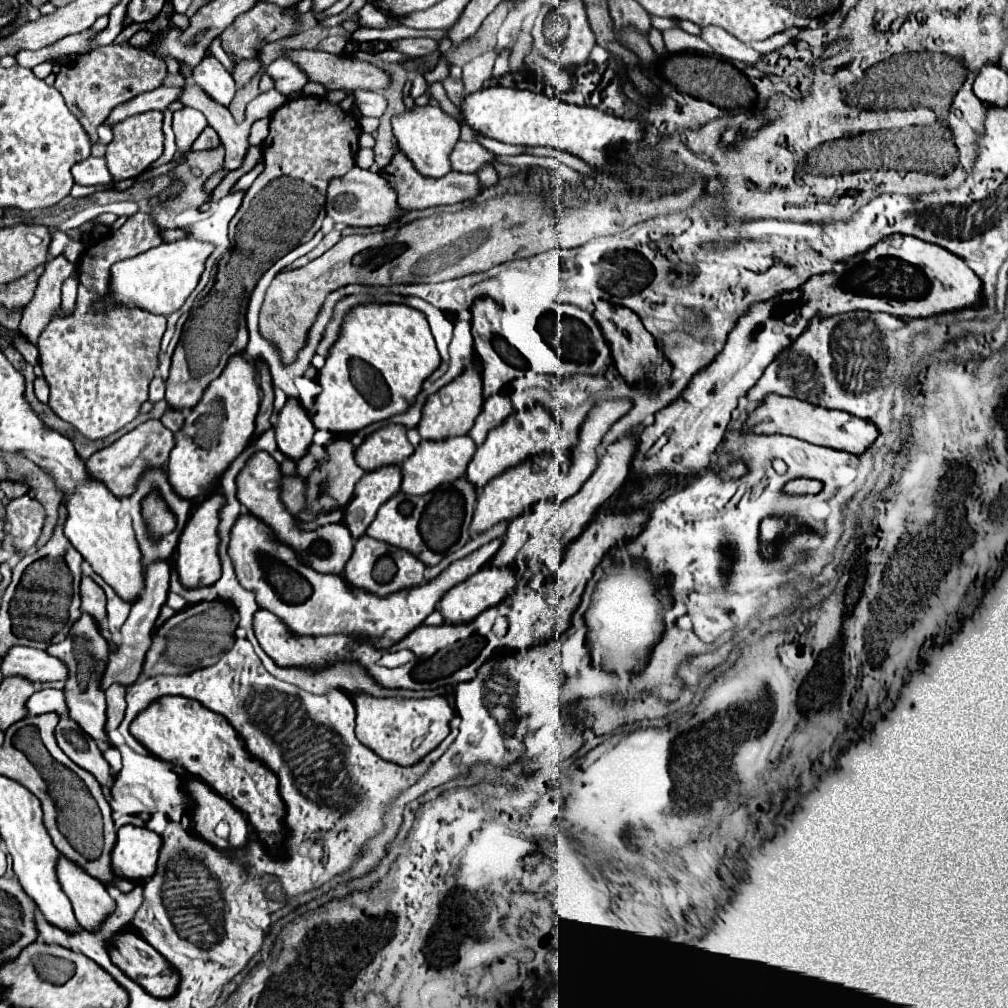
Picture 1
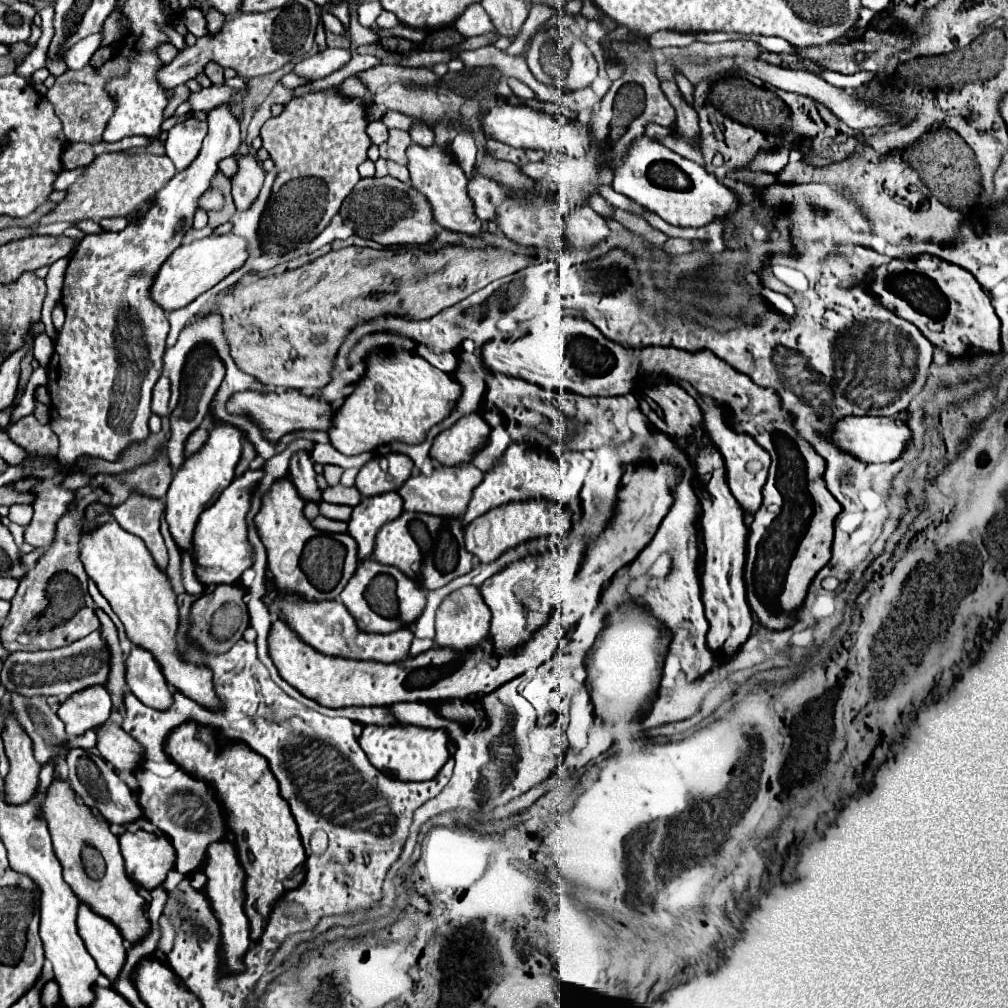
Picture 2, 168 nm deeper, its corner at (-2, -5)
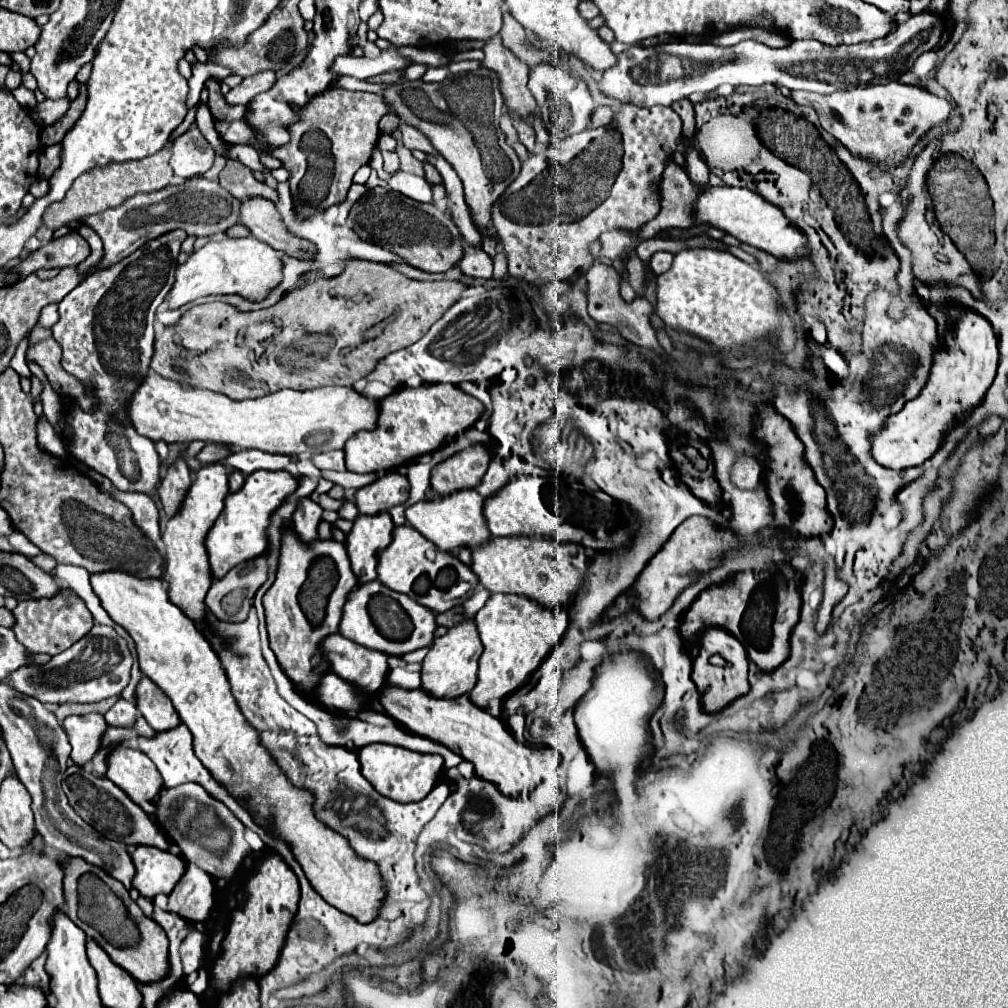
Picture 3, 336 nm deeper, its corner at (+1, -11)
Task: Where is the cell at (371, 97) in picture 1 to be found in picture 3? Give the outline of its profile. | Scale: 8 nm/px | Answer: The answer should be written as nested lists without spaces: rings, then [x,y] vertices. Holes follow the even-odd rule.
[[[399,124],[399,130],[401,130],[401,138],[403,138],[405,148],[409,148],[409,150],[421,150],[421,152],[437,156],[437,152],[433,150],[429,138],[425,138],[425,134],[421,134],[417,128],[413,128],[409,124]]]

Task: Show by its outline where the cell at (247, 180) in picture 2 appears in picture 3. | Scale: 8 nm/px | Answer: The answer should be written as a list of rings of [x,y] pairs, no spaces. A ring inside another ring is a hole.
[[[251,196],[249,200],[241,200],[241,224],[251,230],[255,238],[271,244],[277,250],[283,250],[291,256],[307,256],[313,254],[313,246],[301,242],[287,234],[275,204],[265,200],[263,196]]]

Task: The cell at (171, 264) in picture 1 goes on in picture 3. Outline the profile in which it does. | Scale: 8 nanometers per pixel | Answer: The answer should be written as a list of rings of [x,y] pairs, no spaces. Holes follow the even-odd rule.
[[[255,236],[211,240],[203,248],[191,252],[187,260],[179,264],[167,306],[175,310],[209,294],[235,294],[235,292],[253,300],[261,300],[269,292],[269,288],[281,282],[281,278],[283,276],[279,254],[269,244],[257,240]]]

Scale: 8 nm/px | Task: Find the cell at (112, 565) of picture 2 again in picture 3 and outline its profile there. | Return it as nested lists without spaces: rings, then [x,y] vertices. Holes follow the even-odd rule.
[[[109,570],[109,572],[91,574],[91,586],[93,586],[95,594],[99,596],[105,612],[111,616],[111,620],[117,622],[119,626],[123,626],[129,632],[129,636],[133,638],[141,672],[145,676],[149,676],[171,698],[177,714],[181,716],[181,722],[193,734],[193,746],[195,746],[197,758],[205,764],[205,768],[209,768],[213,778],[219,780],[221,784],[225,784],[229,788],[229,792],[235,798],[239,798],[239,802],[247,804],[247,808],[251,810],[251,814],[255,816],[255,820],[259,824],[273,828],[273,832],[279,838],[283,838],[291,844],[293,854],[299,860],[299,864],[303,866],[311,886],[321,896],[325,896],[325,900],[329,904],[333,904],[341,912],[347,912],[349,916],[357,918],[359,922],[371,922],[377,916],[379,904],[385,896],[385,890],[381,884],[383,880],[379,876],[377,866],[373,862],[365,862],[365,860],[357,858],[357,854],[351,850],[351,846],[347,844],[345,838],[341,838],[337,832],[333,832],[325,824],[321,824],[313,816],[311,794],[303,792],[303,790],[299,792],[297,788],[293,788],[293,784],[289,784],[289,780],[277,770],[277,764],[271,760],[267,750],[259,744],[257,732],[253,732],[253,728],[245,722],[243,714],[239,712],[237,702],[229,690],[225,670],[223,670],[217,654],[213,652],[209,640],[197,628],[197,624],[185,616],[183,610],[175,608],[175,604],[169,600],[165,582],[161,578],[141,578],[141,576],[125,572],[125,570]]]

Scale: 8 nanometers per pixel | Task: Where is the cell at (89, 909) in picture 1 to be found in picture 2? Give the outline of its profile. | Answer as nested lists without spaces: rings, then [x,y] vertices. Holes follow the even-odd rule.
[[[80,904],[78,932],[90,956],[96,960],[98,970],[110,982],[116,982],[126,962],[126,950],[122,946],[122,938],[116,926],[112,926],[112,922],[106,922],[106,918],[100,918],[98,914],[92,914],[88,906]]]

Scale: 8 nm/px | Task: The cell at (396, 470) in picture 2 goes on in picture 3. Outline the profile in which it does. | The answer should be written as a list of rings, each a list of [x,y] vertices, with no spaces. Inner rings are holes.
[[[395,470],[359,488],[355,494],[359,512],[369,516],[383,510],[391,510],[397,504],[405,504],[407,498],[409,498],[409,480],[405,480],[405,476]]]

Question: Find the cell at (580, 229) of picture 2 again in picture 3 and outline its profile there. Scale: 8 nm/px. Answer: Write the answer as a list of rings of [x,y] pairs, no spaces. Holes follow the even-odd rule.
[[[595,240],[589,246],[589,252],[593,252],[593,264],[589,266],[589,270],[585,274],[585,278],[587,278],[587,290],[589,290],[589,316],[593,320],[597,320],[597,322],[605,322],[605,324],[615,326],[621,332],[621,336],[627,338],[629,342],[633,342],[637,346],[653,348],[659,354],[663,354],[663,350],[661,350],[661,346],[657,344],[657,338],[655,338],[655,328],[649,322],[649,316],[653,312],[653,306],[645,298],[635,298],[629,304],[621,298],[621,294],[619,294],[621,276],[619,276],[619,272],[613,266],[603,264],[599,260],[599,250],[601,250],[601,242]]]

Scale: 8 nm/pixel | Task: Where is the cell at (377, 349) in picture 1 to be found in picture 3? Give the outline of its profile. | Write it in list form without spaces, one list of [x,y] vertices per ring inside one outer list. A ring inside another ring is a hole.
[[[423,384],[421,388],[399,388],[379,400],[379,420],[373,430],[361,430],[345,444],[345,466],[351,472],[383,472],[417,456],[437,450],[447,438],[455,438],[473,426],[483,412],[481,402],[467,396],[455,384]]]

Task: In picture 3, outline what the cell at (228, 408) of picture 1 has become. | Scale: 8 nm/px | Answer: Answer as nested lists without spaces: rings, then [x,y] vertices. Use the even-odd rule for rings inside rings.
[[[213,462],[213,464],[201,466],[199,470],[195,470],[193,482],[181,502],[181,508],[177,510],[175,516],[167,520],[165,532],[163,532],[171,602],[177,604],[197,624],[203,622],[203,616],[205,616],[203,598],[211,586],[211,570],[209,570],[209,560],[207,560],[207,550],[205,550],[205,536],[223,510],[223,500],[229,494],[227,478],[229,474],[223,462]]]

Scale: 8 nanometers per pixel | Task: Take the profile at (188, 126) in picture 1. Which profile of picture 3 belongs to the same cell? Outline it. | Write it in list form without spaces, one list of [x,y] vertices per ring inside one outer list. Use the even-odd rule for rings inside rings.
[[[191,126],[185,134],[173,140],[171,146],[171,168],[177,178],[189,178],[205,174],[213,164],[215,152],[197,126]]]

